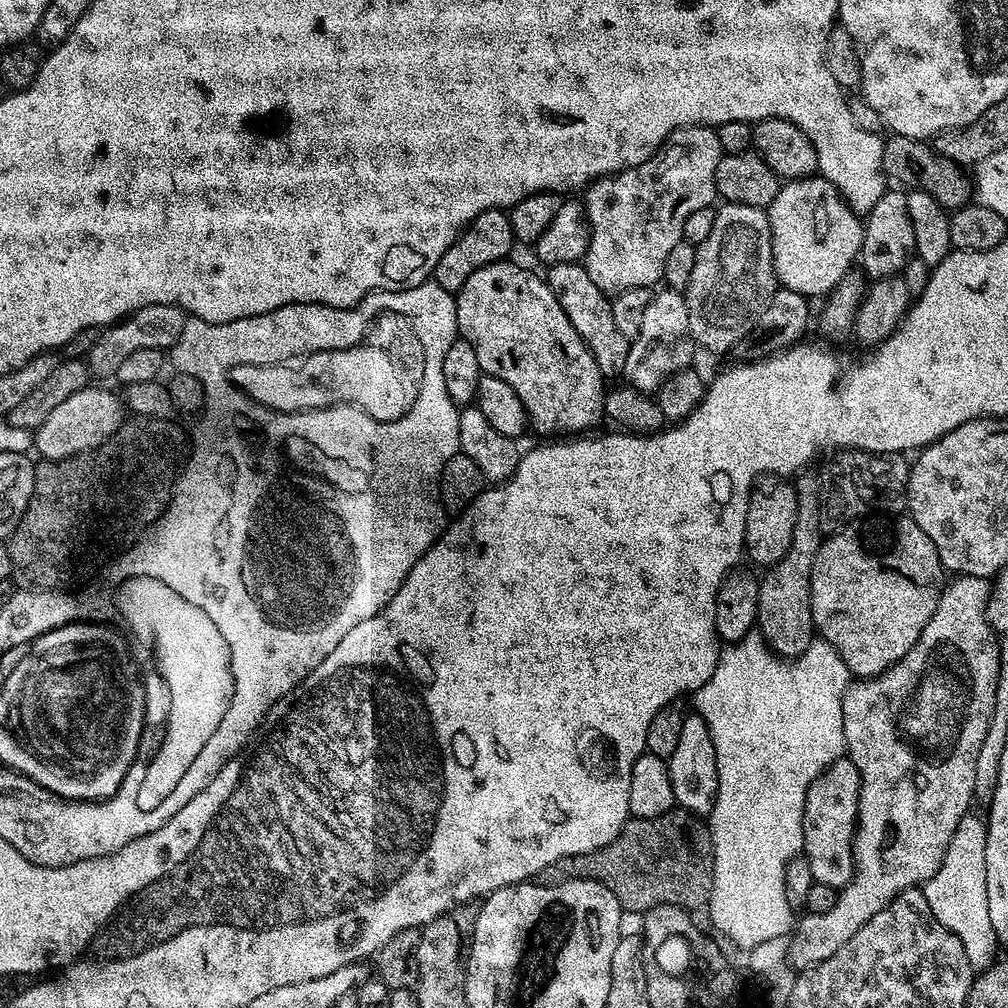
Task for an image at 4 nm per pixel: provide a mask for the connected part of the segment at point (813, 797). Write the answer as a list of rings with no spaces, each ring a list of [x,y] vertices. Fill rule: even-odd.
[[[841,758],[830,762],[810,786],[804,803],[804,846],[802,855],[810,862],[810,874],[817,884],[834,889],[846,887],[852,877],[852,839],[856,837],[860,775],[854,762]]]

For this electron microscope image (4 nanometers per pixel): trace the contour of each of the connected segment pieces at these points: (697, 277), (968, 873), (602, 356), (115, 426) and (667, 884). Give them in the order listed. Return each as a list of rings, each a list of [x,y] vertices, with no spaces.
[[[727,202],[721,203],[715,211],[714,226],[711,227],[710,236],[696,249],[693,274],[682,295],[690,314],[693,341],[712,352],[724,352],[734,347],[744,335],[747,337],[751,333],[760,312],[778,289],[778,281],[774,270],[772,231],[767,211],[749,204]]]
[[[974,814],[961,817],[948,842],[948,849],[935,874],[925,880],[922,891],[934,918],[946,926],[962,942],[966,958],[973,970],[989,968],[997,959],[998,941],[990,922],[990,910],[986,902],[986,858],[984,839],[986,824]]]
[[[562,262],[553,264],[547,269],[546,279],[554,298],[558,298],[558,306],[566,310],[566,318],[570,318],[570,326],[578,330],[582,342],[594,354],[594,362],[598,362],[598,370],[605,378],[623,377],[626,366],[626,354],[630,341],[622,330],[618,330],[618,322],[614,322],[612,300],[598,286],[585,270],[583,263]]]
[[[95,386],[83,388],[50,410],[46,422],[34,430],[34,452],[44,460],[65,460],[79,452],[88,452],[113,436],[125,420],[126,405],[117,393],[115,396],[110,389]]]
[[[675,807],[672,811],[662,814],[658,818],[645,820],[629,819],[623,830],[606,846],[594,850],[590,854],[562,858],[558,862],[550,862],[540,871],[538,880],[542,884],[561,884],[567,880],[596,880],[605,884],[618,898],[621,909],[625,913],[649,912],[654,906],[678,906],[696,910],[696,907],[707,905],[708,896],[712,892],[712,834],[699,815],[693,815],[682,807]]]

